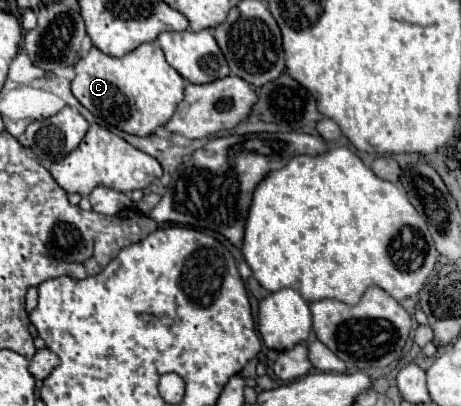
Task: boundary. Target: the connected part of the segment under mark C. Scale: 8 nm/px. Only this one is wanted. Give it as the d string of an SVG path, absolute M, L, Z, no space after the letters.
M157 42L141 44L123 58L113 58L91 48L89 54L75 64L75 72L77 76L71 82L73 96L105 124L135 136L151 136L157 128L165 126L183 100L187 86L185 78L167 64Z

